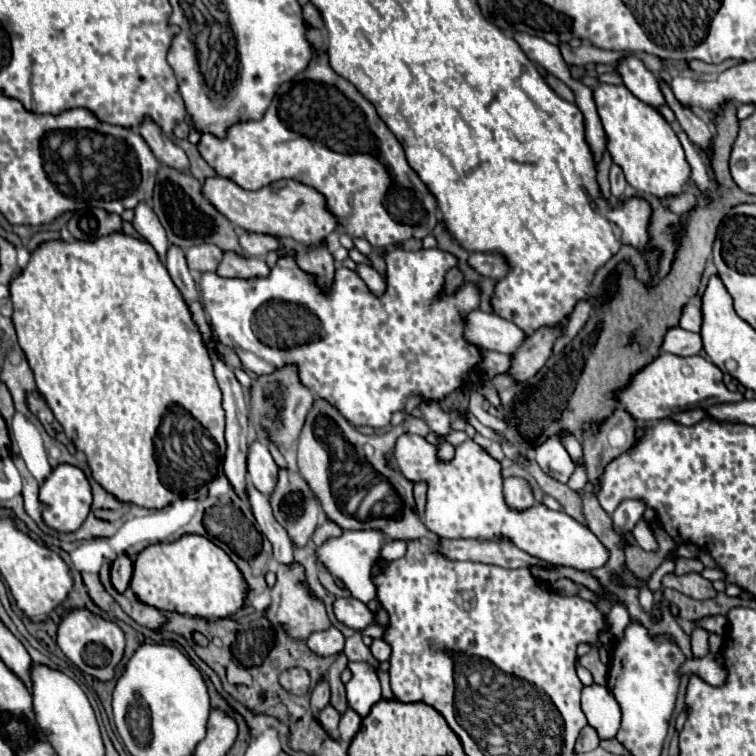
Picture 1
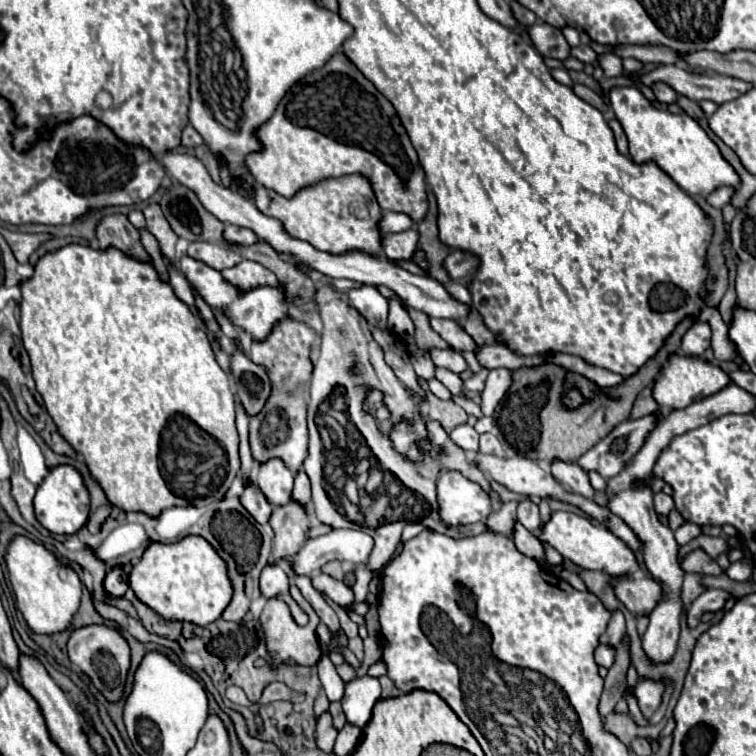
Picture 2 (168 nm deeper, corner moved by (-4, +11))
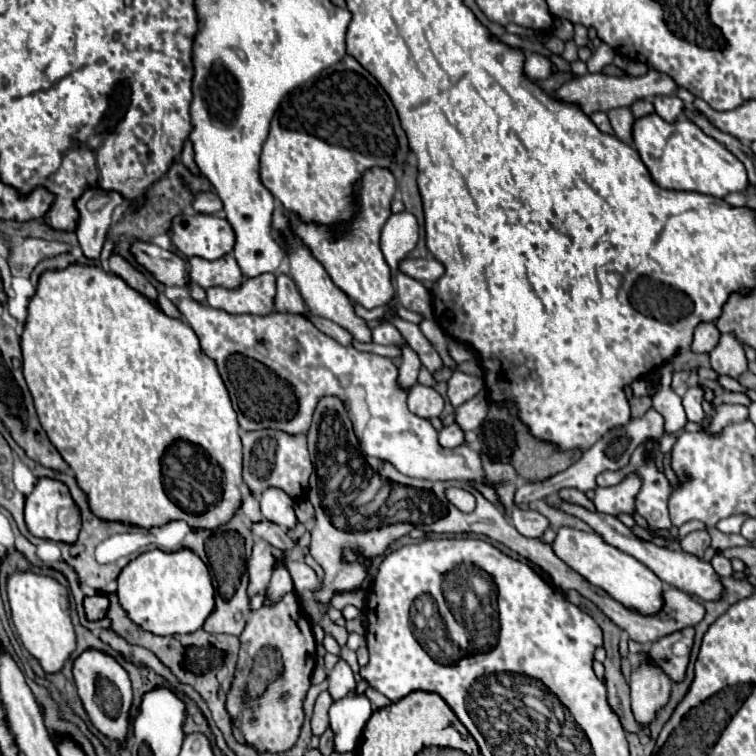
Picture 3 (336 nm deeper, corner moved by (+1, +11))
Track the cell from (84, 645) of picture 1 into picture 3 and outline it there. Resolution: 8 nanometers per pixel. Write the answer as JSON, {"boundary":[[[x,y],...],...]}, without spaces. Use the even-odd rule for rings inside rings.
{"boundary":[[[94,647],[84,649],[72,665],[74,681],[78,687],[78,695],[84,703],[84,709],[88,711],[94,727],[118,741],[124,741],[128,731],[128,711],[132,707],[132,687],[126,669],[108,653],[102,653]]]}

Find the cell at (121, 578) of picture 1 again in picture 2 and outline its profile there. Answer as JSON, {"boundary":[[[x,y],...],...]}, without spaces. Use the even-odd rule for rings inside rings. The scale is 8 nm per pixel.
{"boundary":[[[115,567],[107,573],[105,581],[103,581],[103,587],[105,587],[105,593],[111,595],[111,597],[123,597],[125,591],[127,591],[127,575],[123,573],[121,567]]]}

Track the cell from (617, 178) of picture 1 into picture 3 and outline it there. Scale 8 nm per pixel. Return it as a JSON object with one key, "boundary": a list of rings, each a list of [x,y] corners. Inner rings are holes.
{"boundary":[[[598,111],[598,113],[592,113],[590,115],[590,119],[594,121],[594,125],[600,129],[600,131],[606,131],[606,133],[614,133],[614,129],[610,127],[610,121],[608,121],[608,117],[606,117],[606,113],[602,113],[602,111]]]}

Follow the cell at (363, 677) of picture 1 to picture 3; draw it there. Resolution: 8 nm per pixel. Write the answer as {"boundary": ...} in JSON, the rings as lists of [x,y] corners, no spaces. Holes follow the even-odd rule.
{"boundary":[[[366,695],[342,697],[332,703],[328,715],[334,731],[334,749],[346,753],[356,749],[362,729],[372,715],[372,707]]]}

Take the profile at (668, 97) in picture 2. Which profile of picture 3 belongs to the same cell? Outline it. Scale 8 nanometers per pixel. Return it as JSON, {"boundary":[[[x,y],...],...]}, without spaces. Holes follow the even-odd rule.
{"boundary":[[[658,95],[658,97],[654,97],[652,103],[654,103],[654,107],[656,107],[656,113],[658,113],[662,119],[666,119],[666,121],[674,121],[674,119],[682,113],[682,109],[684,109],[682,99],[676,97],[676,95],[668,95],[668,97]]]}

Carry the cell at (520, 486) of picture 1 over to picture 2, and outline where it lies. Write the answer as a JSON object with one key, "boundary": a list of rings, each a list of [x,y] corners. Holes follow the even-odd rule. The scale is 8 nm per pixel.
{"boundary":[[[523,499],[517,507],[517,519],[521,521],[521,525],[525,529],[529,529],[531,533],[539,529],[541,519],[539,519],[539,507],[535,503],[531,503],[529,499]]]}

